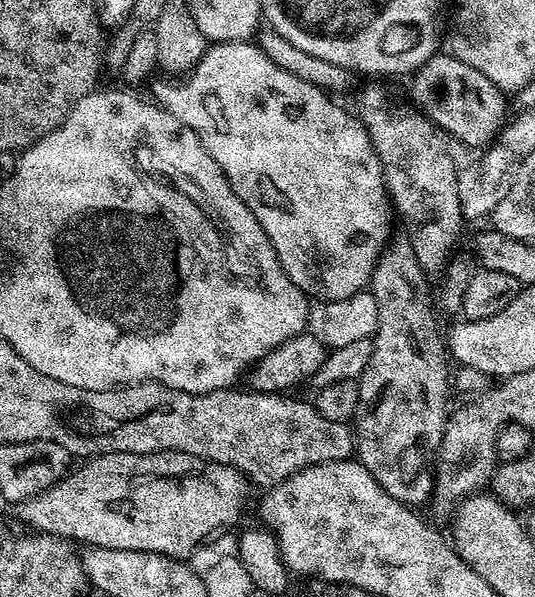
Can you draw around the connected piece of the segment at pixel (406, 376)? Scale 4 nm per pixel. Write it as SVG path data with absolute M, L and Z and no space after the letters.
M394 237L373 273L371 292L379 307L379 320L371 360L367 360L367 368L357 382L356 461L365 465L388 494L410 508L420 507L420 502L434 491L431 463L441 447L450 409L451 358L433 315L435 298L429 295L428 281L408 238Z

